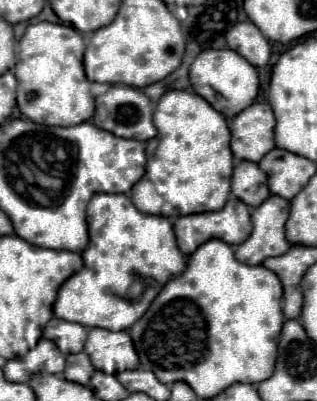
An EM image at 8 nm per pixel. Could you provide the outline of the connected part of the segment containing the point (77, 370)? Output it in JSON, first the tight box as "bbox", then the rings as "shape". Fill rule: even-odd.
{"bbox":[64,353,94,385],"shape":[[[76,353],[76,355],[68,355],[66,357],[64,377],[68,381],[80,383],[80,385],[88,385],[92,375],[94,375],[94,369],[92,369],[92,363],[88,361],[86,353]]]}

